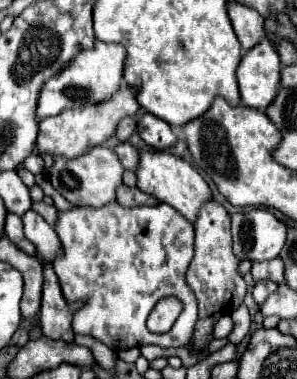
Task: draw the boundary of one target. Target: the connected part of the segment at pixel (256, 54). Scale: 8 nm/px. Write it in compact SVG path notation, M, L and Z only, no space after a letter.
M263 38L257 46L247 50L237 66L241 104L265 110L277 94L279 70L279 54L275 52L269 38Z

